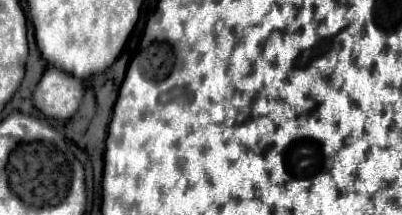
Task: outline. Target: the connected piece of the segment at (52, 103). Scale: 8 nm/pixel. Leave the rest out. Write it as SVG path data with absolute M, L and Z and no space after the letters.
M48 67L34 89L34 107L52 119L70 119L84 97L84 85L80 79Z

